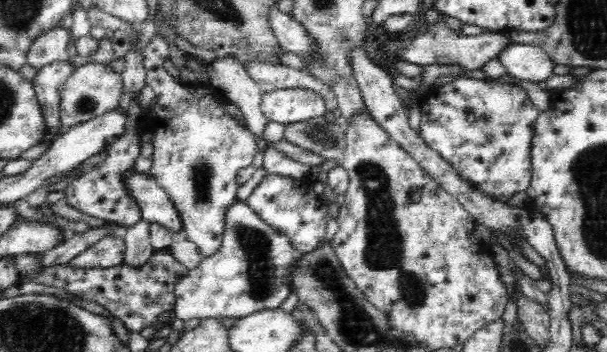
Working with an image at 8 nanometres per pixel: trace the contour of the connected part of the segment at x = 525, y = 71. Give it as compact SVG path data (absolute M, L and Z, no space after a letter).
M512 43L497 54L497 59L501 61L507 73L518 80L528 80L529 82L537 82L543 85L547 78L554 76L554 62L549 56L546 56L541 47L535 45Z

